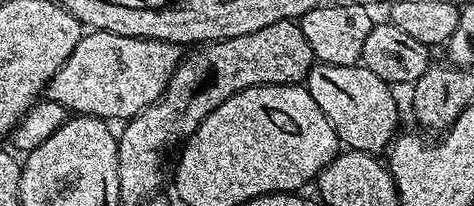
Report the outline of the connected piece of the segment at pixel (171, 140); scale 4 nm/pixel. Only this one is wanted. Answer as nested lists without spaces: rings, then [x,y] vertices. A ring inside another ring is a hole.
[[[278,21],[261,27],[261,31],[249,31],[249,35],[237,35],[233,39],[204,44],[196,53],[182,58],[175,66],[175,74],[167,84],[167,91],[148,109],[130,118],[118,134],[119,180],[127,183],[130,177],[148,175],[147,181],[155,185],[159,181],[159,168],[167,152],[176,145],[182,146],[192,137],[197,127],[225,99],[237,95],[242,89],[258,85],[298,85],[306,82],[307,72],[316,64],[313,47],[295,21]]]

